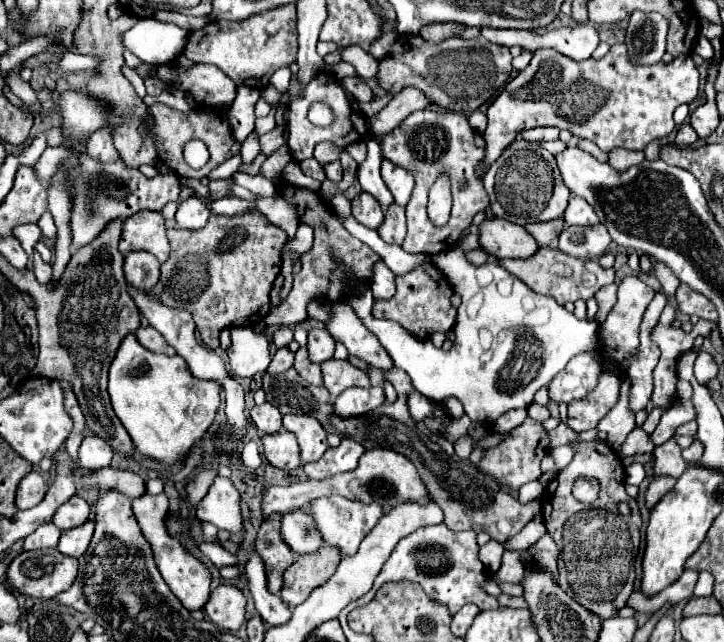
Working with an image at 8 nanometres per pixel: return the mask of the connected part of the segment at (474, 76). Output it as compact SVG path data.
M413 34L397 36L395 44L379 60L379 84L391 94L397 94L405 86L415 86L445 110L475 112L509 82L513 72L511 58L507 46L493 44L483 36L471 40L453 36L439 44Z

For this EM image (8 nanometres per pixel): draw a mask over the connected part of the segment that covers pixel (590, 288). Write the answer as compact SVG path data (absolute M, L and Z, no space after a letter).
M539 248L531 258L525 258L525 260L519 258L519 260L497 260L497 262L507 272L511 272L521 282L525 282L533 292L551 296L559 304L567 304L575 300L589 300L601 288L610 285L615 280L613 268L603 268L597 260L579 260L579 258L567 256L555 248Z

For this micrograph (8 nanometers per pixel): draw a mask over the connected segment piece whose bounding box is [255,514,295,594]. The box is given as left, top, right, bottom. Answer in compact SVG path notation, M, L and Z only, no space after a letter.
M281 514L269 516L269 520L265 520L261 524L261 530L259 530L257 542L255 542L257 554L261 556L261 560L265 564L267 588L273 594L279 594L281 584L283 584L283 572L295 560L293 552L289 552L289 546L279 536L279 520L281 520Z

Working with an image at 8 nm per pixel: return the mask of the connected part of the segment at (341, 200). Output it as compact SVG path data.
M343 194L335 196L331 203L335 211L341 215L351 215L351 202Z

